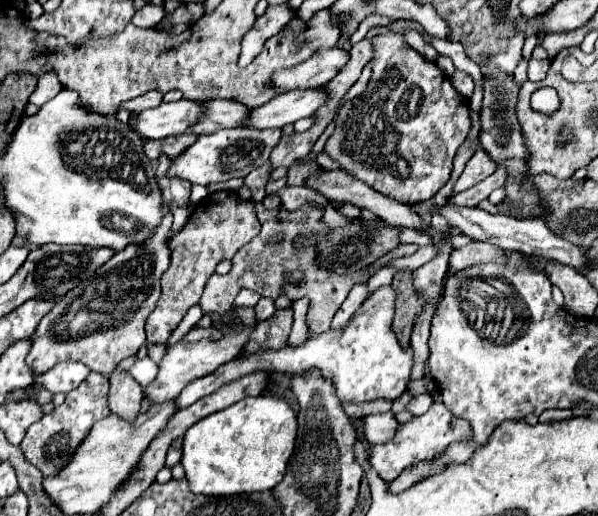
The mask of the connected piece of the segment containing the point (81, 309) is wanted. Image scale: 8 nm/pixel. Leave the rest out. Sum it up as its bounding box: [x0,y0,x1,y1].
[26,210,172,378]

